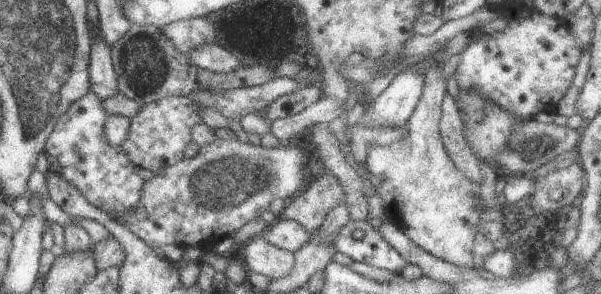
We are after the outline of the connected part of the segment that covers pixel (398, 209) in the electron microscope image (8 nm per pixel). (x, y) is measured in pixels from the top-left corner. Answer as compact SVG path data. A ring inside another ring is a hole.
M445 46L438 49L431 57L435 59L430 68L424 74L424 85L418 98L413 113L406 121L409 127L407 136L403 141L397 141L391 145L379 146L379 144L367 144L366 171L368 176L377 179L377 186L370 192L381 198L381 207L386 217L394 226L419 249L422 249L432 258L461 267L463 270L472 269L472 245L477 233L477 224L481 215L480 202L476 197L475 182L462 176L453 165L451 158L447 155L442 144L440 129L440 107L443 94L445 94L446 62L437 59L441 58Z

